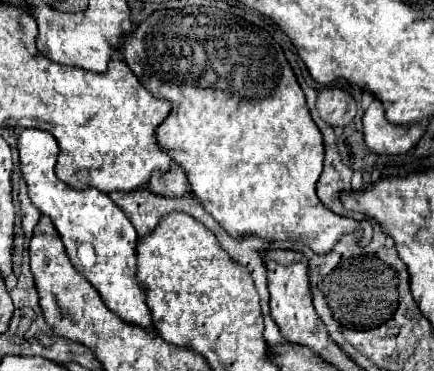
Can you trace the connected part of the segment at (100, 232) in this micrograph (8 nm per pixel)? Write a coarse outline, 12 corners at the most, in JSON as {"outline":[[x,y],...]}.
{"outline":[[18,132],[20,170],[74,268],[122,320],[154,332],[136,232],[94,188],[56,178],[58,144]]}

